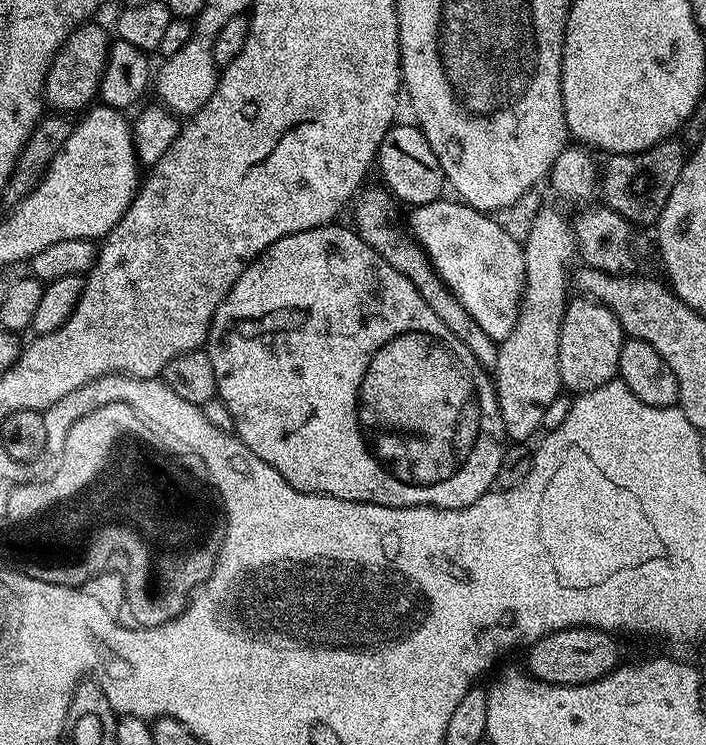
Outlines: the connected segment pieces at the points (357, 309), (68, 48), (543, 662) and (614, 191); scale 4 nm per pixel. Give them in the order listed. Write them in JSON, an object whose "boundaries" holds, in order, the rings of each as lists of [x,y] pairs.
{"boundaries":[[[[333,222],[314,230],[302,230],[298,234],[290,234],[286,238],[271,244],[257,260],[252,261],[244,269],[244,273],[240,275],[238,282],[234,282],[230,294],[226,294],[222,306],[218,306],[208,331],[206,351],[210,358],[210,366],[214,366],[216,395],[224,403],[226,410],[230,410],[230,414],[234,418],[235,435],[240,437],[240,441],[247,448],[254,450],[254,454],[258,454],[258,458],[262,458],[262,462],[274,466],[274,470],[278,470],[278,474],[282,474],[282,478],[286,478],[286,482],[300,492],[313,492],[319,496],[333,496],[350,502],[377,504],[391,508],[465,508],[474,502],[478,502],[478,498],[482,498],[486,493],[493,491],[498,466],[502,462],[506,447],[504,423],[500,417],[500,407],[496,401],[493,377],[480,364],[476,363],[474,354],[470,354],[470,350],[466,350],[466,346],[462,346],[462,342],[458,342],[458,338],[454,338],[454,334],[450,334],[450,329],[443,324],[442,318],[438,318],[438,314],[434,314],[434,310],[430,310],[430,306],[426,306],[426,298],[422,298],[422,294],[418,294],[414,282],[410,282],[410,278],[398,274],[398,270],[394,270],[394,266],[390,266],[390,262],[381,258],[351,227],[343,228],[340,222]]],[[[97,22],[81,24],[62,42],[44,83],[44,98],[49,109],[60,114],[80,114],[97,99],[102,74],[106,70],[106,58],[110,32]]],[[[563,628],[542,637],[527,649],[528,668],[544,684],[589,684],[612,672],[621,663],[617,637],[600,628]]],[[[676,138],[662,140],[645,152],[609,155],[605,164],[603,161],[598,176],[599,195],[604,195],[603,203],[607,207],[622,214],[622,218],[629,220],[632,225],[655,225],[666,206],[666,198],[670,198],[670,190],[674,190],[674,182],[678,182],[678,174],[682,174],[685,159],[685,145]]]]}

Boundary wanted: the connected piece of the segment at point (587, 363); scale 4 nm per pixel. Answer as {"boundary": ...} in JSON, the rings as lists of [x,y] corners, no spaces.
{"boundary":[[[583,294],[569,299],[564,311],[562,334],[558,338],[558,374],[561,385],[569,393],[579,394],[593,392],[598,386],[617,379],[620,371],[618,354],[622,354],[625,339],[619,318],[605,304]]]}

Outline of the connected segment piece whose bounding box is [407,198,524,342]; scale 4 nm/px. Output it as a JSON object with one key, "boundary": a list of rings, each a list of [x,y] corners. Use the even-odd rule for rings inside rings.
{"boundary":[[[448,199],[415,205],[407,224],[410,235],[430,258],[442,283],[455,294],[458,302],[462,302],[462,306],[466,306],[470,318],[474,318],[474,322],[478,322],[492,340],[505,340],[520,317],[520,298],[524,295],[524,250],[521,241],[515,240],[489,213],[480,212],[459,199]]]}

